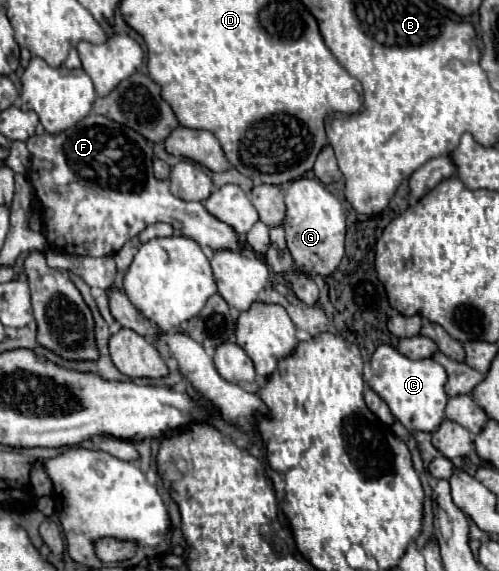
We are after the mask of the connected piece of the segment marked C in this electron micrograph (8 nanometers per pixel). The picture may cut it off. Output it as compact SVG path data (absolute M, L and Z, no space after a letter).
M379 346L371 358L373 378L369 386L389 404L393 416L411 432L435 432L445 420L447 372L431 358L409 360L393 346Z

